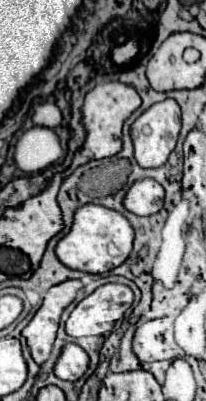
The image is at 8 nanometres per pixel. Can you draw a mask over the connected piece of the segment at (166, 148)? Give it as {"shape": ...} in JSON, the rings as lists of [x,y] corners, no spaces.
{"shape":[[[171,98],[147,108],[131,124],[131,140],[135,146],[135,160],[141,168],[157,168],[167,162],[175,148],[181,128],[179,104]]]}

